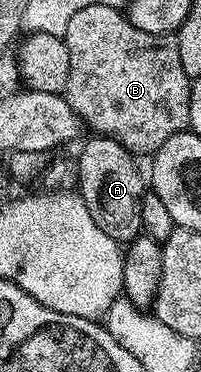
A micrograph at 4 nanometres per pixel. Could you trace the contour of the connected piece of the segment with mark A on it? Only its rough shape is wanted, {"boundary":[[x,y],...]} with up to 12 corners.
{"boundary":[[94,135],[77,190],[96,227],[129,243],[144,192],[130,151]]}

